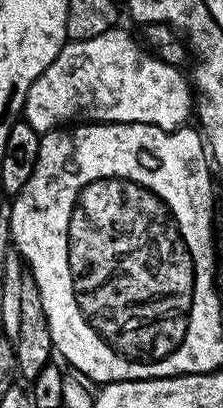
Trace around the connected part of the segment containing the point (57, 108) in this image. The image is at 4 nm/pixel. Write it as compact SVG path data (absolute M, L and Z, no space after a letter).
M116 27L105 31L105 35L93 35L93 39L85 39L84 41L68 40L57 55L57 59L53 59L49 63L49 67L45 67L43 74L33 83L33 87L29 87L27 98L23 104L22 116L29 123L29 127L33 127L33 131L37 131L40 135L49 133L53 129L70 126L72 123L110 123L113 125L156 125L158 129L173 130L188 124L187 116L193 113L193 89L189 84L188 78L181 74L180 66L170 65L156 57L149 48L145 47L144 42L138 36L135 37L131 33L126 33L123 27Z

